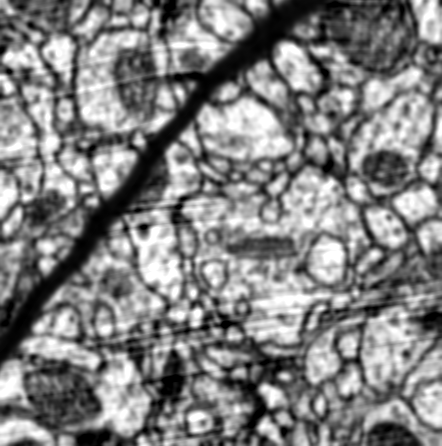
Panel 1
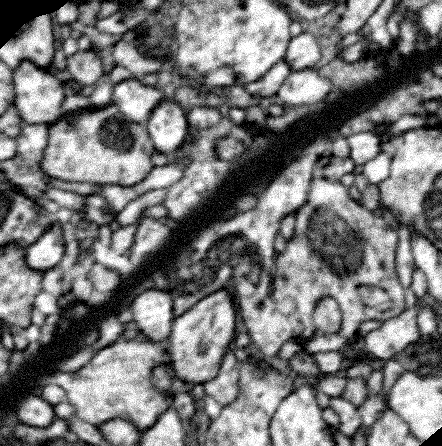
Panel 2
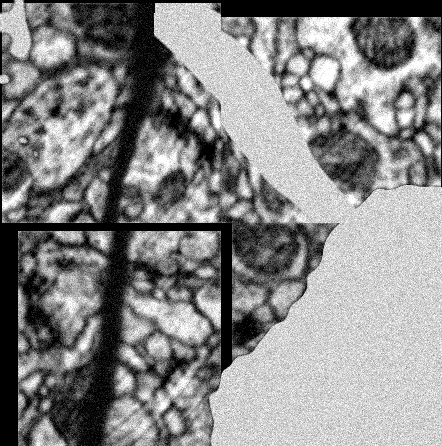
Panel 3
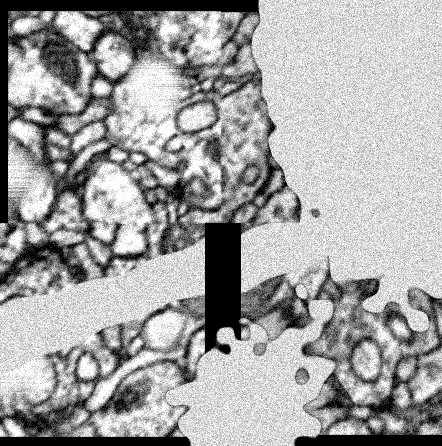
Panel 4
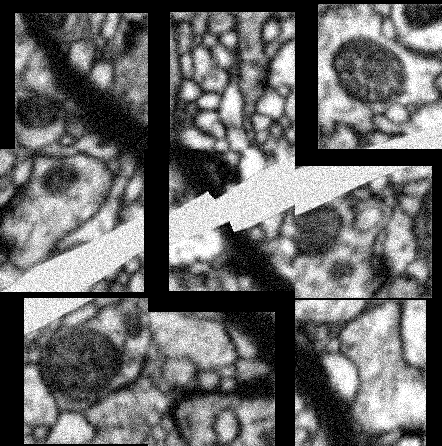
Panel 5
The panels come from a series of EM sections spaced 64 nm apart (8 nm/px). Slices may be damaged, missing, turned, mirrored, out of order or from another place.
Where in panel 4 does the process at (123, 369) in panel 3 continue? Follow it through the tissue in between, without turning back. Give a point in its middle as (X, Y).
(34, 204)

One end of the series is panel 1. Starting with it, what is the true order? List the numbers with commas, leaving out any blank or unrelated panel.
1, 4, 2, 5, 3

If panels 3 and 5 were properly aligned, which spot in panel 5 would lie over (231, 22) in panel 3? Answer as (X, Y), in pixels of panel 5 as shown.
(208, 75)

